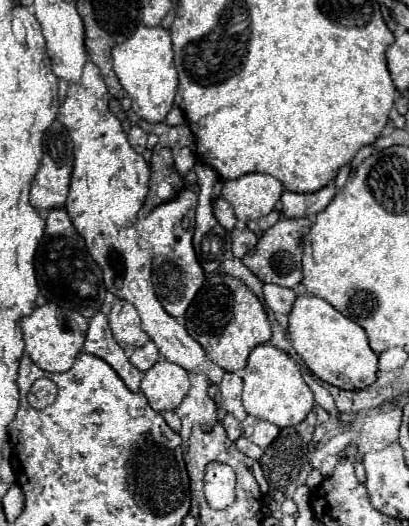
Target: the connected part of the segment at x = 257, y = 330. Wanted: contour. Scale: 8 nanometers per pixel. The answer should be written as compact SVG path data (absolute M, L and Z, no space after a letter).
M227 273L207 275L203 287L185 311L185 329L205 349L213 363L231 373L245 369L251 351L257 345L267 343L273 335L263 303L247 285L243 285L243 281Z

